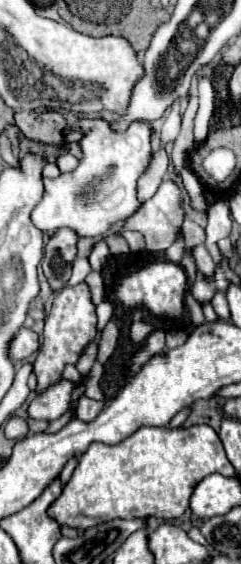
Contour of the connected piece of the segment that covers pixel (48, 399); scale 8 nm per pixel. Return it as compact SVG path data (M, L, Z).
M63 378L61 382L57 382L57 386L51 386L49 390L37 394L37 398L27 408L27 416L33 420L57 420L65 412L73 388L75 382Z

